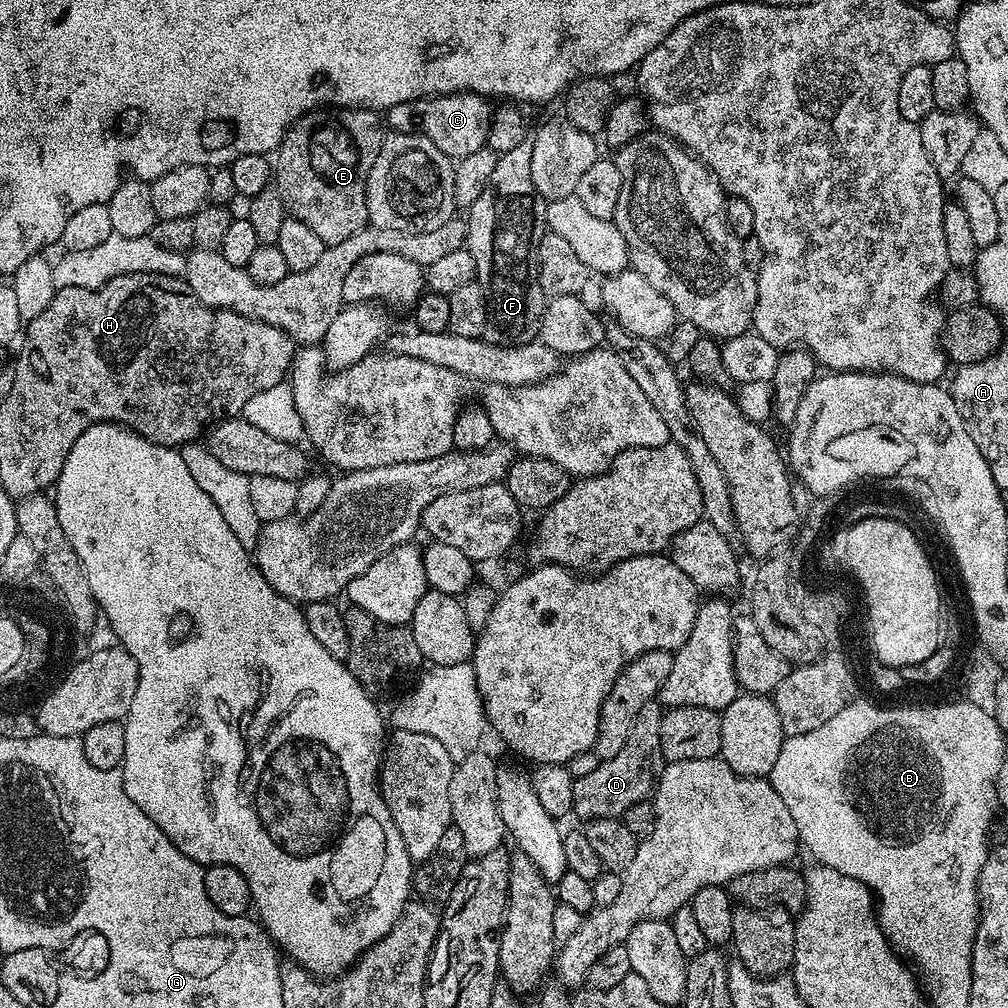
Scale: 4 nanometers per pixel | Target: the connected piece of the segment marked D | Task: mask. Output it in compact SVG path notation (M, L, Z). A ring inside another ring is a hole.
M656 700L646 702L638 710L638 718L628 735L626 746L614 754L614 758L599 761L597 768L574 779L574 802L572 812L581 816L581 821L623 817L626 810L635 804L643 804L653 795L658 779L656 760L660 756L660 731L665 709Z

